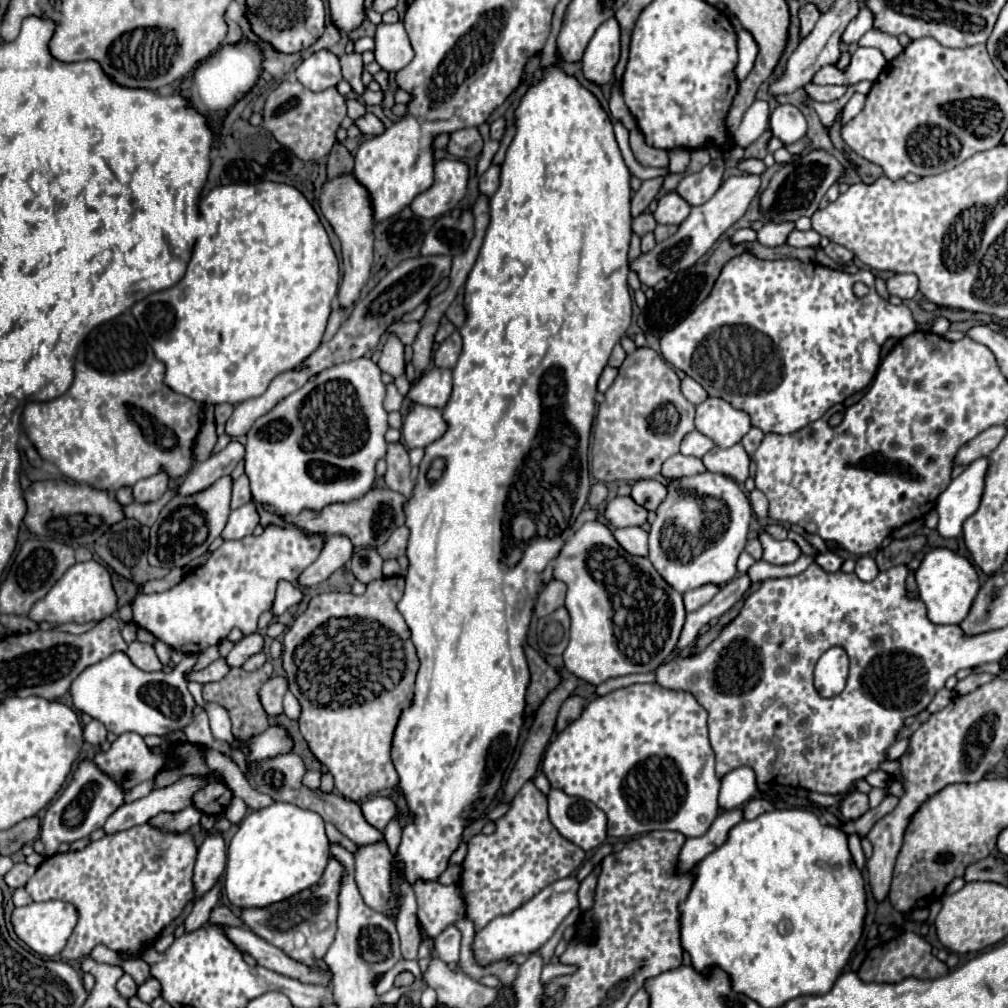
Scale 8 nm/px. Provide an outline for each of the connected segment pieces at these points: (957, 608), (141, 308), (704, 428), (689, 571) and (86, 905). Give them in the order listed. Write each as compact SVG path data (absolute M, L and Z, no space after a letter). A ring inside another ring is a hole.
M931 548L923 556L921 566L915 570L915 578L919 586L919 598L927 606L929 620L935 624L961 624L979 590L979 578L973 564L949 548Z
M267 180L253 184L241 182L241 184L217 186L199 202L199 208L201 208L203 220L209 226L209 238L213 238L213 244L195 244L185 278L181 282L177 282L173 288L149 294L141 302L137 302L131 310L133 310L135 320L139 322L141 332L145 334L147 342L151 344L155 356L165 364L165 384L171 390L185 394L199 404L223 404L223 402L239 404L247 398L261 396L267 390L267 384L277 374L293 370L307 356L311 356L311 352L317 350L317 346L321 344L325 326L327 326L327 318L331 314L331 302L335 300L335 294L337 294L339 264L337 264L337 256L331 248L329 236L327 236L317 212L313 210L309 200L295 186L277 184L277 182Z
M707 398L697 406L695 430L705 434L719 448L737 444L751 428L751 418L743 410L735 410L721 398Z
M713 472L671 480L667 484L667 490L667 500L657 508L657 518L649 530L649 560L655 564L655 570L671 588L681 594L705 584L723 586L733 580L737 576L737 558L743 552L749 534L749 498L739 490L739 486L731 478Z
M141 824L91 842L85 850L49 856L25 884L25 890L35 902L61 900L75 906L77 926L61 950L61 958L83 960L97 944L137 956L195 898L191 880L195 856L191 834L167 834Z

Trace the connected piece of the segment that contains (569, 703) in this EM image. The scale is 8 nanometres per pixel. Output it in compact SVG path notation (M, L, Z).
M569 696L565 702L563 702L563 706L561 706L561 710L559 710L559 718L557 718L557 726L555 726L555 732L559 734L559 732L563 732L563 728L567 728L573 720L577 720L579 716L581 716L581 712L583 712L583 698L579 698L579 696Z

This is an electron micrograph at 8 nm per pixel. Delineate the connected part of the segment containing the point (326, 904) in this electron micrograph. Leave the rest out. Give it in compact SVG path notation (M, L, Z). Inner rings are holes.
M329 858L329 864L325 868L325 874L321 880L307 888L297 892L295 896L269 904L265 908L243 908L241 910L241 922L259 938L265 942L281 948L291 960L301 962L305 966L317 966L323 956L327 954L329 946L333 944L335 930L337 930L337 910L339 910L339 890L341 880L345 876L345 866L337 858Z

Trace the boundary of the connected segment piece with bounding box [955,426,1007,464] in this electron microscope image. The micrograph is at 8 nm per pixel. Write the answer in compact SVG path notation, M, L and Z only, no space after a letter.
M991 426L987 430L983 430L979 436L975 436L975 440L967 442L955 458L955 464L971 464L973 460L981 458L981 456L989 456L999 442L1003 440L1003 436L1007 434L1007 426Z

